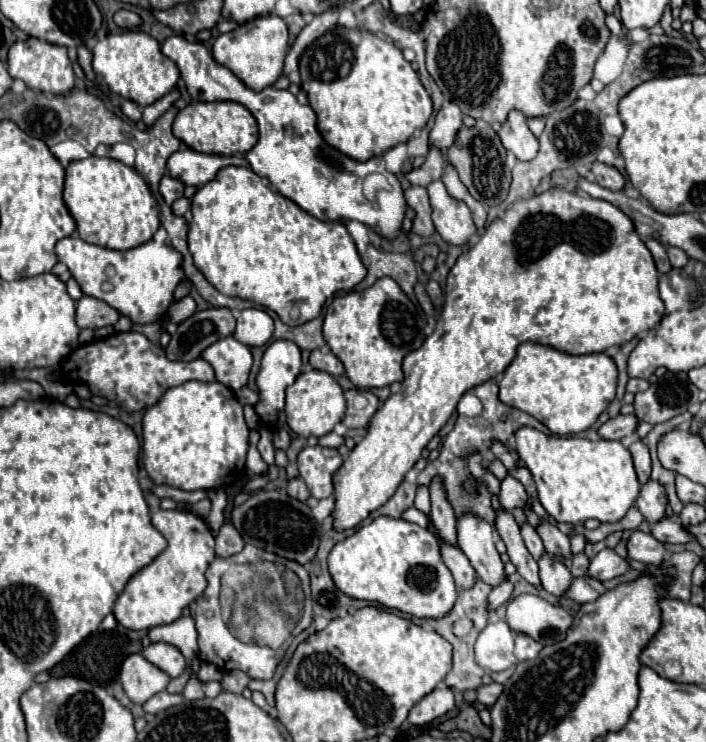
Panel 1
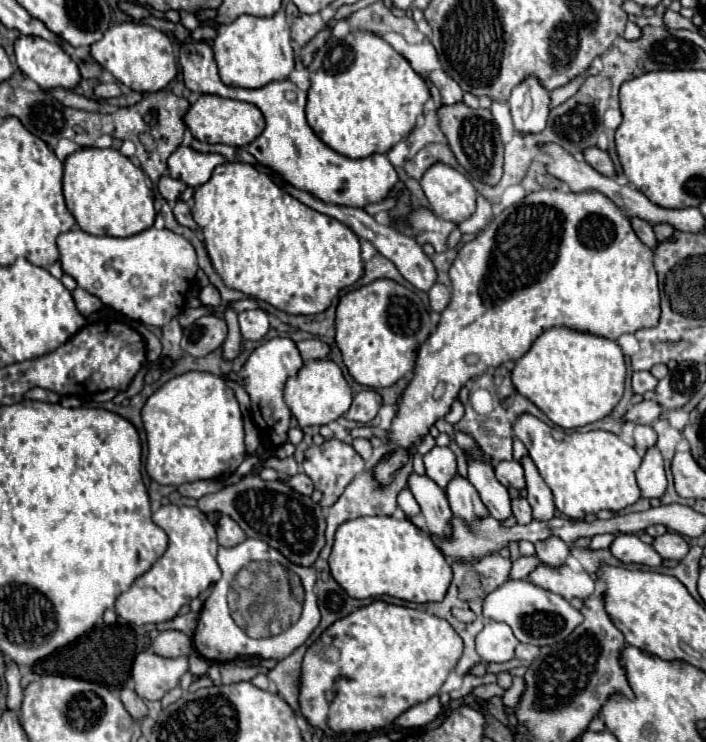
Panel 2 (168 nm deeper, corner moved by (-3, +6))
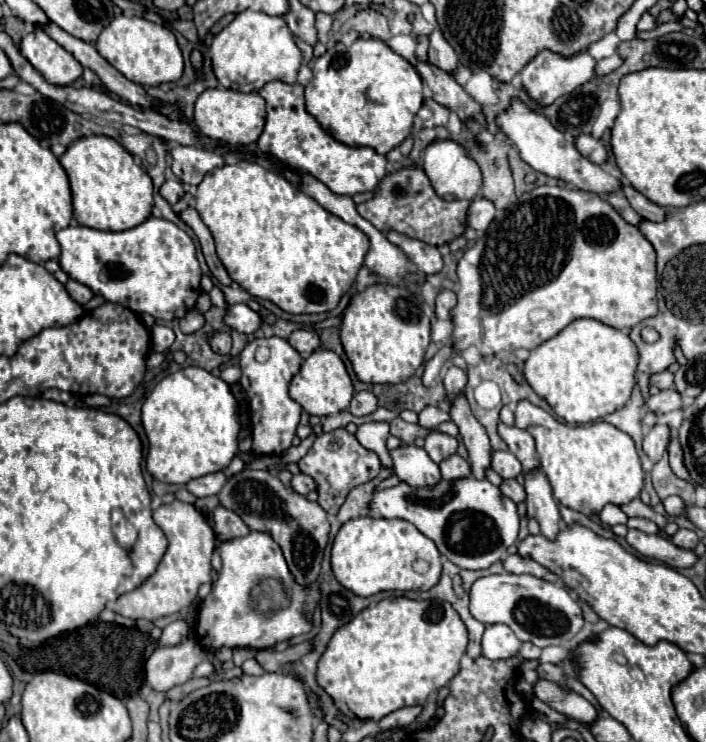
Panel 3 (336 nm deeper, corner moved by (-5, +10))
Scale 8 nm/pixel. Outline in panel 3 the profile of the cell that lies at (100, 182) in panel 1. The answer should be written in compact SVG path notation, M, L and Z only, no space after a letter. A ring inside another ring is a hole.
M108 136L80 138L60 156L60 164L64 166L70 180L74 218L78 224L96 230L120 232L130 230L150 218L152 180L134 162L132 154L116 140Z

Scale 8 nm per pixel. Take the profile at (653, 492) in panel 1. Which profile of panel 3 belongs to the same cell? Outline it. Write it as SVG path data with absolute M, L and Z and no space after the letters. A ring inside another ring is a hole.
M656 424L644 438L644 454L648 456L650 462L656 464L664 456L666 446L668 446L668 426Z

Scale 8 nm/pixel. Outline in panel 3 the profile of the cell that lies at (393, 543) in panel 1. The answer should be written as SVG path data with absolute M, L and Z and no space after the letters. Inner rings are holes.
M362 516L344 522L338 530L331 550L331 568L336 580L356 596L372 596L384 590L426 592L440 582L442 554L436 550L436 544L410 522ZM416 560L424 560L428 570L416 572Z

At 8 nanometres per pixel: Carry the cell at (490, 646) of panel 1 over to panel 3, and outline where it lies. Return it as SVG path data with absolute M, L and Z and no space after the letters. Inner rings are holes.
M488 624L482 636L482 654L490 660L506 660L518 654L522 642L504 624Z

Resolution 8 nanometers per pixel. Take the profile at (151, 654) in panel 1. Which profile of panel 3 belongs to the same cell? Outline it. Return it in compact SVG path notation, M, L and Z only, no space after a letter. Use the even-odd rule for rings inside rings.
M176 620L172 624L168 624L164 630L162 630L162 636L160 636L160 644L162 646L176 646L180 642L184 642L188 638L188 626L184 620Z

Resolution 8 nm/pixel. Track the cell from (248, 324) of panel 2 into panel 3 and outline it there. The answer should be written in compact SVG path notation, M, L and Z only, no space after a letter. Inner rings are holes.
M232 304L226 310L226 324L242 334L254 334L262 326L262 316L248 304Z

